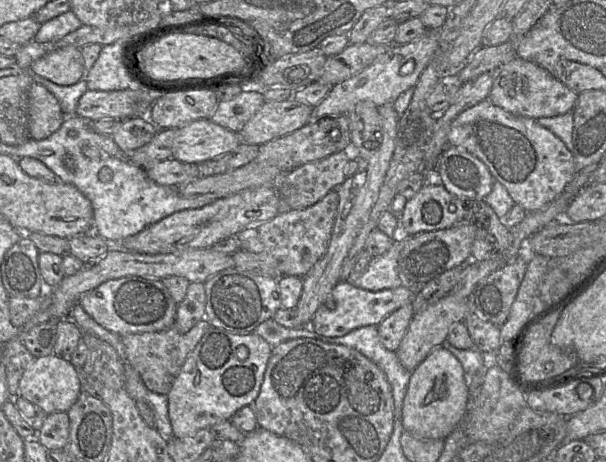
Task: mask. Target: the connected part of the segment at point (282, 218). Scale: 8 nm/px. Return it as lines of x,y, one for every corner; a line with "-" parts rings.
333,189
310,207
280,212
272,220
249,227
236,234
240,241
239,250
270,255
277,260
283,276
302,278
327,250
337,213
338,201
338,193

